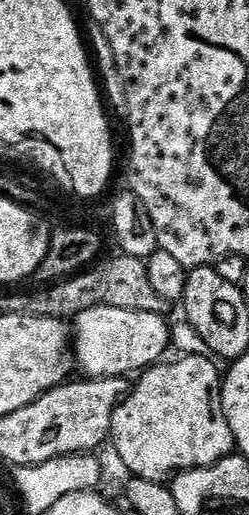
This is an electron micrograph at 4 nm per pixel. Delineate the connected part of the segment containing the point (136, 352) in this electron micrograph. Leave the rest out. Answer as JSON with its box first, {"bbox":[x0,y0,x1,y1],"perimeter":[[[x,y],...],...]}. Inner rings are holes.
{"bbox":[73,306,171,378],"perimeter":[[[95,306],[88,310],[81,311],[73,318],[73,323],[75,323],[75,330],[73,326],[73,358],[79,361],[79,366],[84,370],[83,374],[87,376],[94,375],[96,378],[123,378],[128,376],[127,374],[132,374],[132,376],[138,375],[140,372],[147,369],[148,366],[154,366],[164,357],[163,354],[167,350],[167,345],[171,342],[171,330],[167,327],[166,317],[162,313],[154,314],[153,312],[143,312],[143,311],[129,311],[125,308],[115,308],[107,306]]]}

